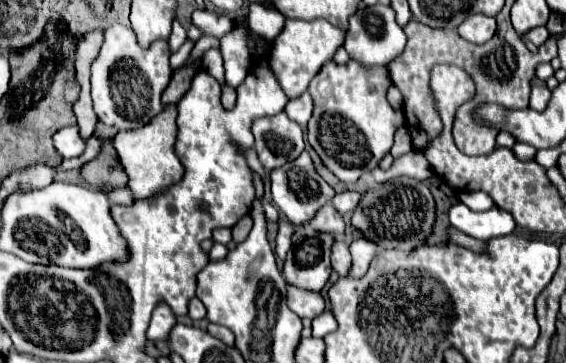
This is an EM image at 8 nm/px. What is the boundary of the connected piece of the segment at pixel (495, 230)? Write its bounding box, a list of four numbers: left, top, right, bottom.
[449,201,515,241]

